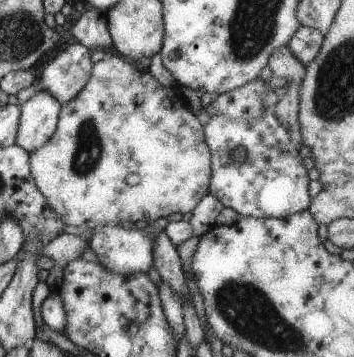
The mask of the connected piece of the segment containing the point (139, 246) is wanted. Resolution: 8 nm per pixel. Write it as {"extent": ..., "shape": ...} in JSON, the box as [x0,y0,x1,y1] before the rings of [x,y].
{"extent":[88,217,167,274],"shape":[[[158,217],[148,223],[143,229],[124,229],[116,224],[106,224],[94,229],[88,239],[89,247],[96,255],[96,262],[115,274],[131,274],[132,272],[146,272],[152,265],[152,240],[167,224],[165,217]]]}

